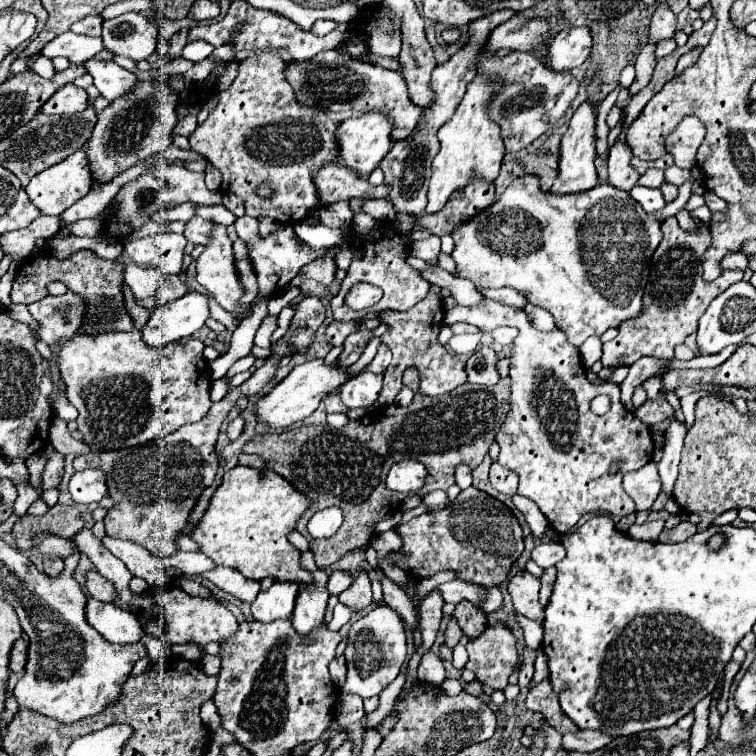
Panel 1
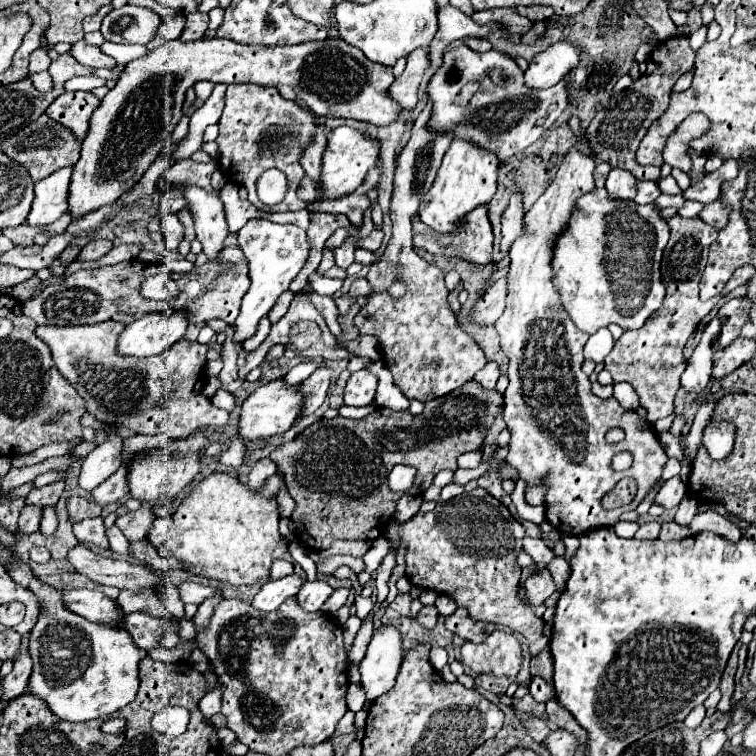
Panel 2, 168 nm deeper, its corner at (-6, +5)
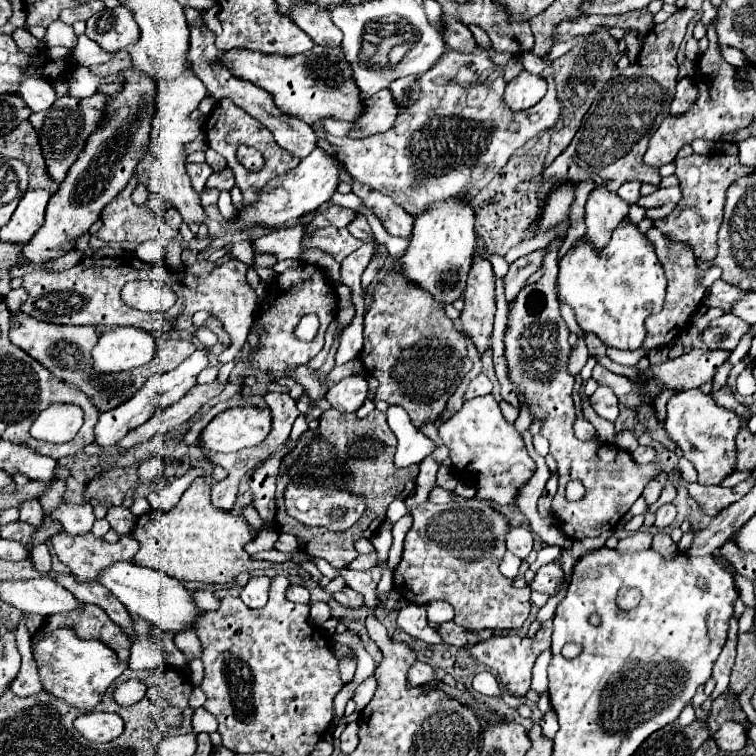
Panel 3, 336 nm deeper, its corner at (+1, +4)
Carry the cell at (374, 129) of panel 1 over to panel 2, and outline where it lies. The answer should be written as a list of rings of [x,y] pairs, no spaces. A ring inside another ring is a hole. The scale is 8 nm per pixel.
[[[339,126],[333,130],[325,152],[323,152],[323,160],[321,160],[321,174],[313,180],[309,176],[305,176],[297,188],[297,196],[305,202],[305,204],[313,204],[319,200],[335,200],[341,198],[345,194],[355,192],[363,178],[367,176],[369,168],[373,168],[377,164],[377,154],[379,154],[379,146],[377,142],[369,140],[367,134],[353,130],[349,126]]]

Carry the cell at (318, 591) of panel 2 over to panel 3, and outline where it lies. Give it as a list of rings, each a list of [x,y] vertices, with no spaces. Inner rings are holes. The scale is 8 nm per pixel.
[[[290,585],[290,589],[286,591],[286,597],[294,603],[310,603],[310,591],[302,585]]]

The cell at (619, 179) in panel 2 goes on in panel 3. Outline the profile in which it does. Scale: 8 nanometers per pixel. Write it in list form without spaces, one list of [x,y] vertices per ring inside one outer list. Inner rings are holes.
[[[606,187],[592,189],[586,203],[586,237],[598,251],[610,241],[610,233],[628,215],[628,209],[630,205],[616,191],[606,191]]]

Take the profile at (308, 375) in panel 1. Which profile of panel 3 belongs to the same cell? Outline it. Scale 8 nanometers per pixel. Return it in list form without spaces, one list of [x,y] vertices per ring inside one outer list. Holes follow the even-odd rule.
[[[254,405],[232,407],[216,415],[202,431],[200,441],[214,451],[232,453],[262,443],[270,433],[270,409]]]

